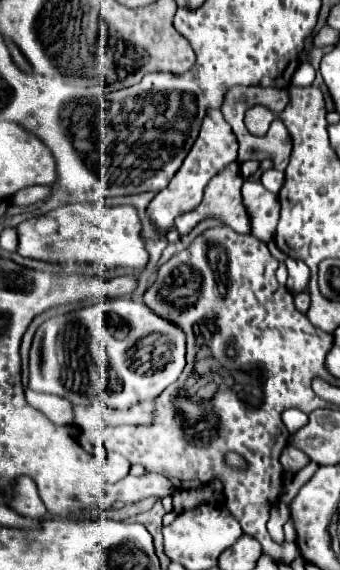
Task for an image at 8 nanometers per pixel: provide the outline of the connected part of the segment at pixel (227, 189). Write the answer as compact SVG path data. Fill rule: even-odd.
M239 162L223 168L223 172L219 172L219 176L213 176L211 178L211 184L207 184L205 188L205 196L201 200L201 204L191 210L191 212L185 212L183 216L177 216L175 218L175 228L179 234L187 234L197 222L205 220L205 218L217 218L221 222L225 222L227 226L231 226L233 230L241 232L241 234L251 234L251 220L249 220L249 214L243 206L243 196L241 196L241 186L243 186L243 176L241 176L241 170L239 170Z

